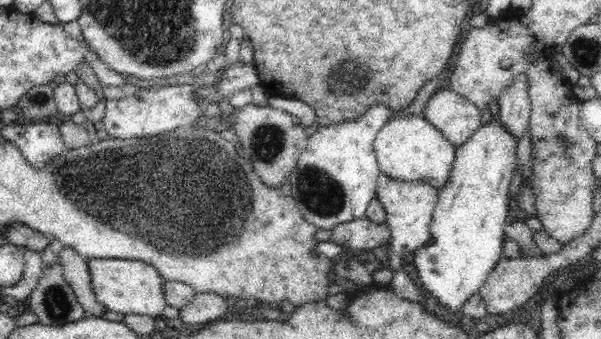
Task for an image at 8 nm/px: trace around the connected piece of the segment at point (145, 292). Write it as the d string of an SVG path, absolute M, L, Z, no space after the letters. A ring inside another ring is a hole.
M87 259L90 281L96 300L110 312L118 314L138 314L161 317L168 304L164 298L164 282L159 272L151 264L142 260Z

